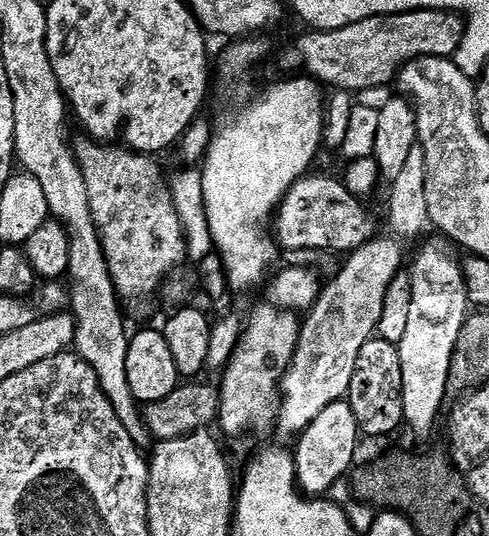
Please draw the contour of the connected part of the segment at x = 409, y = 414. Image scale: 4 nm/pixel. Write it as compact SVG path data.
M436 244L426 245L417 254L416 265L410 268L410 275L410 319L406 334L398 345L402 358L404 419L407 427L428 436L440 416L440 407L446 404L444 395L451 356L458 342L459 331L470 315L470 301L461 261L456 261L446 249Z

